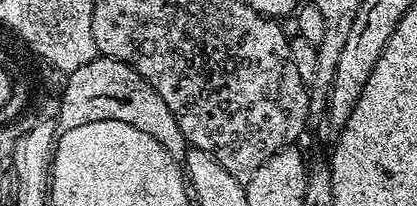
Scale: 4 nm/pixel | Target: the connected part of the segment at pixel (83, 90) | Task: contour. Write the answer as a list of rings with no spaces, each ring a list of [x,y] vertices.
[[[98,55],[89,63],[89,69],[81,69],[77,77],[69,81],[69,93],[65,93],[65,101],[61,108],[61,120],[58,130],[64,125],[83,127],[83,123],[95,123],[96,121],[118,121],[119,123],[131,123],[131,127],[151,135],[155,143],[163,143],[166,147],[185,141],[183,131],[179,131],[179,123],[175,123],[175,115],[167,103],[127,63],[119,63],[110,57]]]

